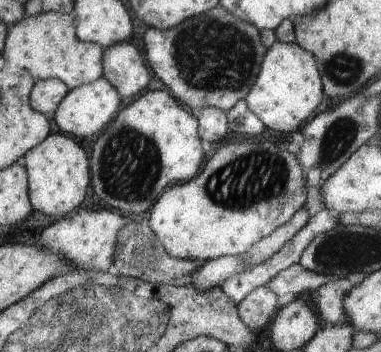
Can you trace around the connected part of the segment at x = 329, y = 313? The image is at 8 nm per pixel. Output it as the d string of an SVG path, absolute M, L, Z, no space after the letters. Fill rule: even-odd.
M334 278L333 281L317 287L311 294L313 296L313 308L320 313L325 322L334 325L338 322L347 322L342 305L344 296L354 287L347 278Z

